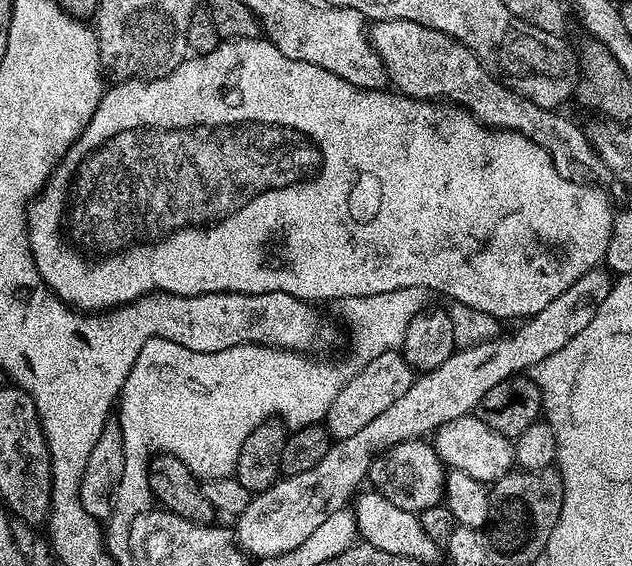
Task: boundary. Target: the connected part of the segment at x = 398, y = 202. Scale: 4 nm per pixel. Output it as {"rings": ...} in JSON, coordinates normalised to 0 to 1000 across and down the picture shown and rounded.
{"rings":[[[419,65],[400,69],[373,69],[347,74],[345,85],[318,101],[297,101],[271,133],[225,138],[214,136],[179,148],[182,154],[163,159],[161,175],[155,182],[152,200],[139,214],[139,221],[127,235],[127,242],[104,265],[104,272],[92,283],[73,329],[60,339],[41,375],[41,401],[47,406],[47,438],[57,461],[57,475],[73,505],[112,542],[131,553],[161,553],[169,546],[195,542],[198,535],[215,532],[239,518],[266,521],[328,521],[329,518],[456,518],[470,528],[495,532],[509,539],[514,528],[540,532],[551,525],[589,525],[595,518],[620,518],[627,511],[647,507],[672,507],[676,516],[695,514],[699,521],[718,528],[720,537],[745,542],[759,553],[772,553],[782,564],[816,564],[828,567],[840,557],[851,555],[866,544],[875,530],[892,518],[902,504],[910,502],[924,482],[945,473],[959,456],[962,426],[968,419],[968,398],[975,366],[946,330],[932,330],[927,323],[913,323],[913,314],[889,309],[880,299],[877,281],[854,256],[848,256],[835,242],[820,231],[790,231],[780,224],[766,224],[736,189],[723,186],[695,186],[679,175],[647,175],[644,168],[625,164],[617,157],[579,161],[574,154],[557,150],[544,136],[532,136],[532,129],[519,129],[519,122],[506,122],[506,115],[487,115],[487,108],[468,108],[462,101],[449,101],[443,87]]]}

